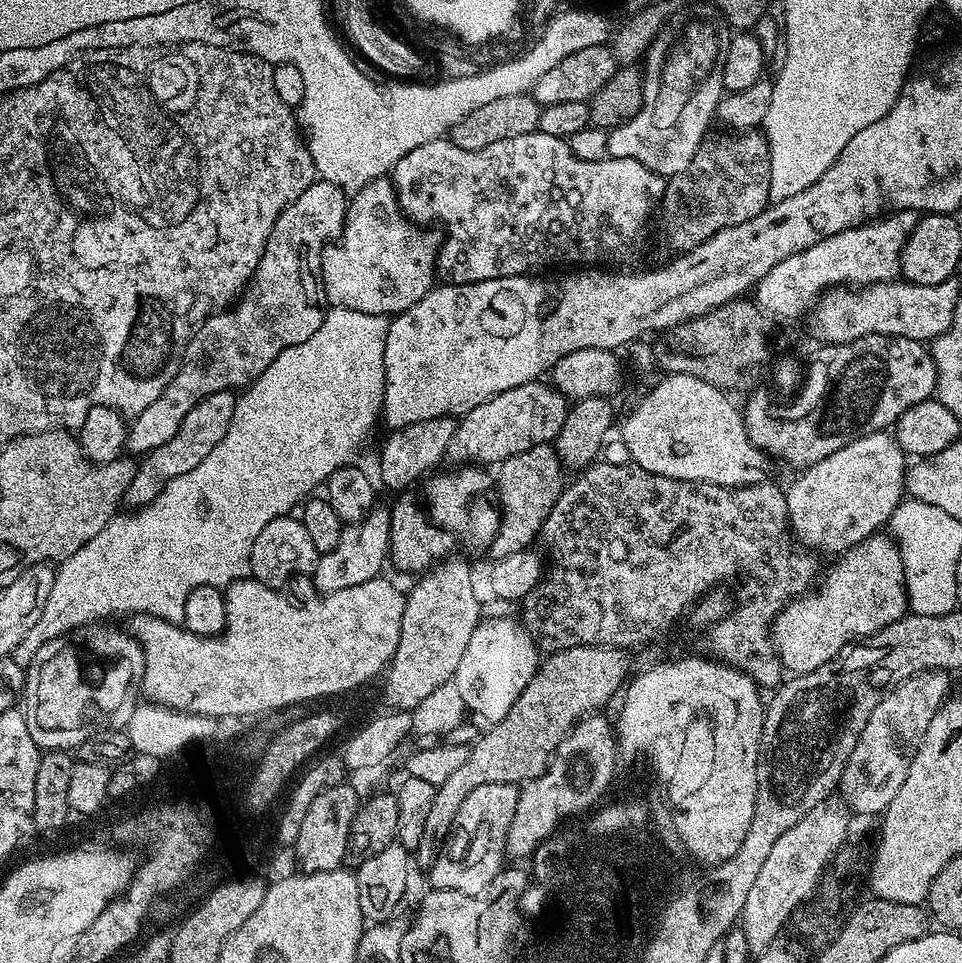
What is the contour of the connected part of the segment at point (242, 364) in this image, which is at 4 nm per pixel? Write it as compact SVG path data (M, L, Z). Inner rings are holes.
M318 178L309 188L302 190L296 200L288 203L282 214L278 214L278 222L274 222L274 230L270 230L270 238L256 272L244 291L227 310L217 310L204 317L186 346L184 357L180 359L180 369L174 374L166 390L162 390L162 394L158 394L158 398L154 398L154 402L150 402L146 410L131 417L126 445L129 453L147 454L158 446L163 446L165 442L170 442L178 426L182 426L182 418L186 418L186 414L190 414L190 410L194 410L194 406L198 406L202 398L247 388L260 377L266 366L270 366L270 362L274 362L274 358L278 358L278 354L282 354L282 350L298 346L298 342L306 342L306 338L310 338L310 334L314 334L314 330L322 326L326 311L324 280L320 277L322 254L325 244L340 239L344 229L344 215L348 213L348 202L349 197L341 185Z

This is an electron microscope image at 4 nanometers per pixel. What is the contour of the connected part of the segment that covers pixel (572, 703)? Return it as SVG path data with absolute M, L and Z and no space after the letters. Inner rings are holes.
M578 646L561 652L553 652L548 661L541 663L536 676L530 678L526 690L510 706L506 718L495 721L488 733L486 731L469 747L466 762L459 770L454 770L446 782L436 785L434 803L430 814L426 814L426 830L422 830L422 842L414 850L414 860L431 869L436 857L441 855L442 845L452 831L458 806L478 786L487 784L523 785L538 778L548 769L552 755L576 721L595 713L616 691L625 687L624 675L628 672L628 660L623 648L591 648Z

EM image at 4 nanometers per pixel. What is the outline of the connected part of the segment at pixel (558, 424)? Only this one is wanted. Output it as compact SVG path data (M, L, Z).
M531 380L522 386L514 386L459 417L454 438L450 438L447 459L453 460L456 466L468 466L473 462L499 465L501 460L522 454L534 444L555 441L562 430L562 422L566 422L569 407L568 397L551 383Z

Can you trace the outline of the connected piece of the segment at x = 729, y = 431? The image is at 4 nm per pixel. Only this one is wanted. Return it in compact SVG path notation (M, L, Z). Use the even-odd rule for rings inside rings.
M685 372L663 378L633 406L620 428L631 463L666 478L727 488L763 484L771 477L773 461L750 442L743 411L727 391Z

